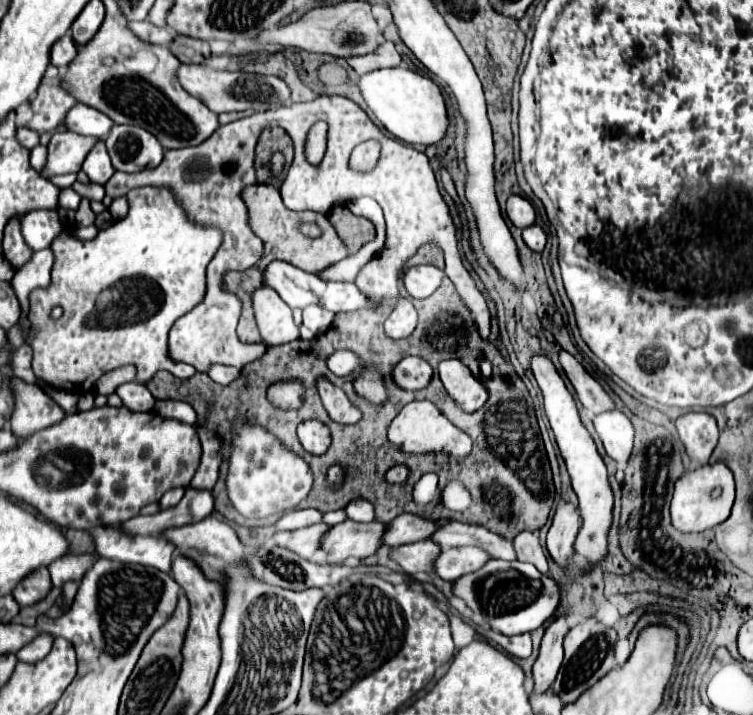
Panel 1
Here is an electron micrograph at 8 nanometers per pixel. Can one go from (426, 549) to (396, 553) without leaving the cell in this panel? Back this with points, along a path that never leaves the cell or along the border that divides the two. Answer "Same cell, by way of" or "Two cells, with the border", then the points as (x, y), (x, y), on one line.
Same cell, by way of (411, 561)

